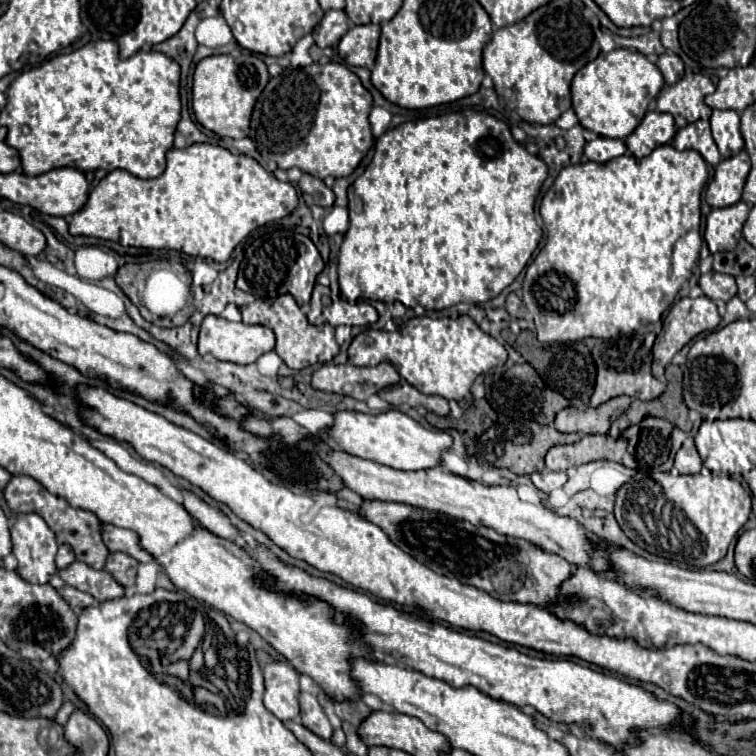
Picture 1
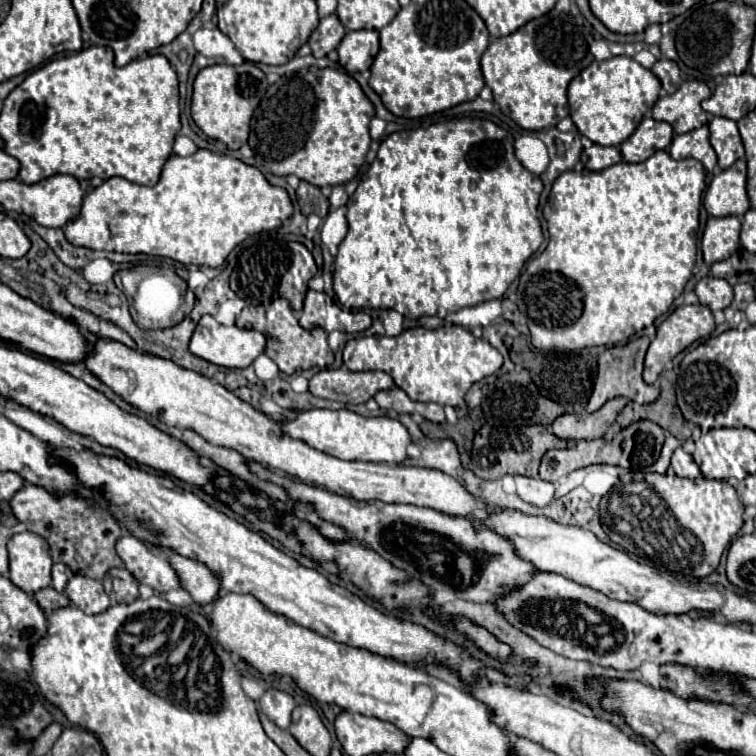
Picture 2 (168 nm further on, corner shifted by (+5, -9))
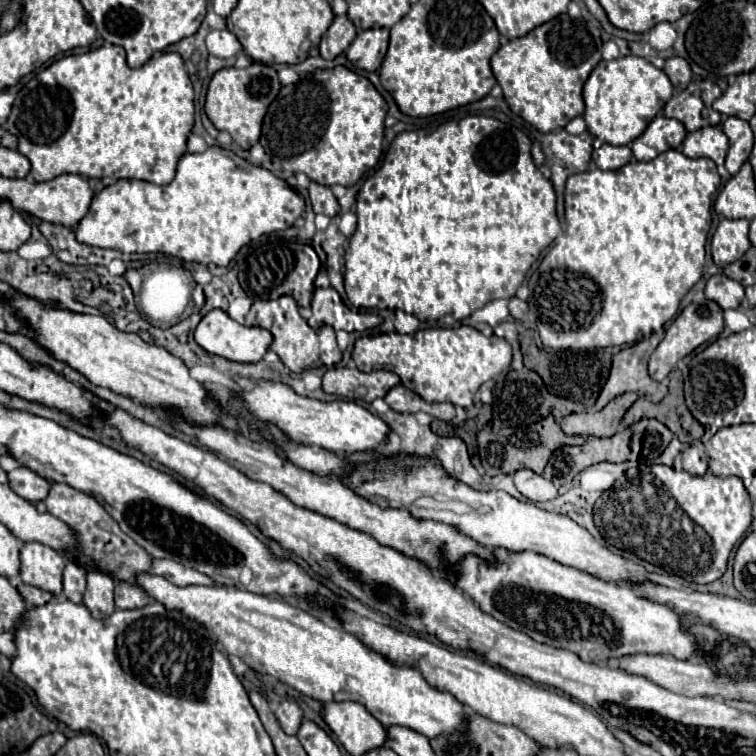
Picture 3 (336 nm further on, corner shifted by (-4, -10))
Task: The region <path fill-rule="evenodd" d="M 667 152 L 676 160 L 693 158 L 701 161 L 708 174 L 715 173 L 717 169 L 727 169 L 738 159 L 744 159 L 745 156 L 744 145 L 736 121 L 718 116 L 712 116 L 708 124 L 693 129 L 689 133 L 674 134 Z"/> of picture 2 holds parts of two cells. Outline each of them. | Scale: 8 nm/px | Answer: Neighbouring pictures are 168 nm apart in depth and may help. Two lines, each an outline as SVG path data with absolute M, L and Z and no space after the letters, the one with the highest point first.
M712 116L708 126L710 143L718 157L717 169L727 169L738 159L744 159L744 145L736 121Z
M708 124L698 127L698 129L693 129L689 133L674 134L667 152L676 160L693 158L701 161L708 174L713 174L717 171L718 157L710 143Z

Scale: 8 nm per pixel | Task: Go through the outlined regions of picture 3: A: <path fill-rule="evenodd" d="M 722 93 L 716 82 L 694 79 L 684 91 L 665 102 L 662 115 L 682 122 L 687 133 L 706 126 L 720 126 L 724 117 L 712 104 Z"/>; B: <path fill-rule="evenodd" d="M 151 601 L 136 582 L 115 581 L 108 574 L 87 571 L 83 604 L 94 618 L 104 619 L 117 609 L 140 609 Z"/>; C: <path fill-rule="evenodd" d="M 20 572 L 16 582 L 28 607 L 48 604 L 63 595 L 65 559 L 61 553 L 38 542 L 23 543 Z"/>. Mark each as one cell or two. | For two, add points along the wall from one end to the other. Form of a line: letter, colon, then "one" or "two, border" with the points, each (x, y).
A: one
B: two, border (115, 581), (113, 594), (114, 605), (117, 608)
C: two, border (18, 580), (27, 585), (51, 591), (57, 597)

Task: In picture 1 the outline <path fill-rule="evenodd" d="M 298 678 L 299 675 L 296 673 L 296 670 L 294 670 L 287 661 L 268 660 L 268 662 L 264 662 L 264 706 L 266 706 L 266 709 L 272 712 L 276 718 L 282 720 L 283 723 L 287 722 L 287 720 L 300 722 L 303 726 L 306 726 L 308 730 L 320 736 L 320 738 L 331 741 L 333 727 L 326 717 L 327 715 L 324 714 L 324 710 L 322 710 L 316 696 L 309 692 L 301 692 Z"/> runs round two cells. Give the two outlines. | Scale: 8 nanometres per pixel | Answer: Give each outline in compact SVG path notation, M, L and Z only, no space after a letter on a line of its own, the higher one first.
M287 661L264 662L264 706L283 723L301 721L298 678L296 670Z
M309 692L299 693L299 709L300 723L320 738L331 741L333 727L326 717L327 715L324 714L317 697Z

